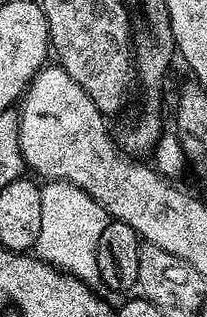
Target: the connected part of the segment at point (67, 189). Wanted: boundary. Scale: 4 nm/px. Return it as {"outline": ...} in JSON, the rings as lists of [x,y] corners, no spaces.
{"outline":[[[50,180],[42,183],[40,190],[43,214],[35,249],[37,259],[47,261],[54,268],[60,268],[85,284],[100,285],[97,243],[109,224],[109,213],[102,204],[95,202],[95,198],[91,198],[91,194],[87,194],[71,182]]]}

